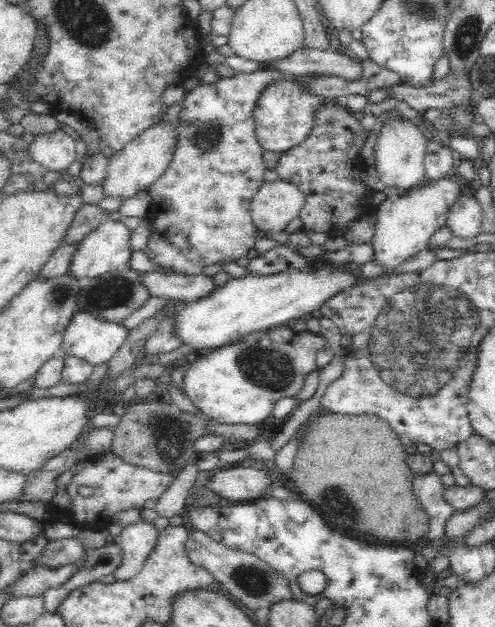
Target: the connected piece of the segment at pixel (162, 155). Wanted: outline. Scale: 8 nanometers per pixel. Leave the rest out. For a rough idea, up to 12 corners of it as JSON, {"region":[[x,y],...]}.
{"region":[[175,120],[144,129],[108,158],[103,197],[160,183],[177,143]]}

